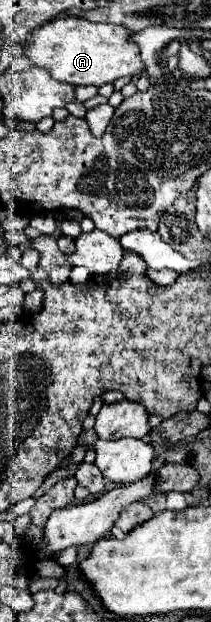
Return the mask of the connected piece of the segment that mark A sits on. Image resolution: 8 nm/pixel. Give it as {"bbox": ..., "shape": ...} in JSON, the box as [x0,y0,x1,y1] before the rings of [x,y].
{"bbox":[27,16,143,86],"shape":[[[59,16],[47,26],[41,26],[31,36],[31,46],[27,56],[39,68],[51,72],[55,80],[87,86],[101,86],[105,82],[115,82],[121,76],[135,76],[143,72],[143,62],[139,62],[139,48],[131,40],[131,30],[115,24],[95,24],[79,16]]]}

